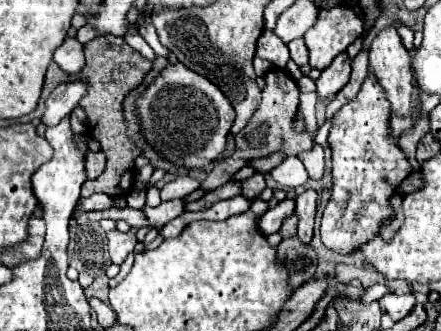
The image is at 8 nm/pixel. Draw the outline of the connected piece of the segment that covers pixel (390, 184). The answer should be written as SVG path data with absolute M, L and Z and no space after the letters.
M373 74L365 78L357 98L347 102L333 116L329 132L329 146L333 152L333 190L321 218L321 240L335 252L347 254L379 234L381 222L393 214L389 198L411 174L411 164L405 160L387 128L389 116L391 106L387 106L387 96Z

